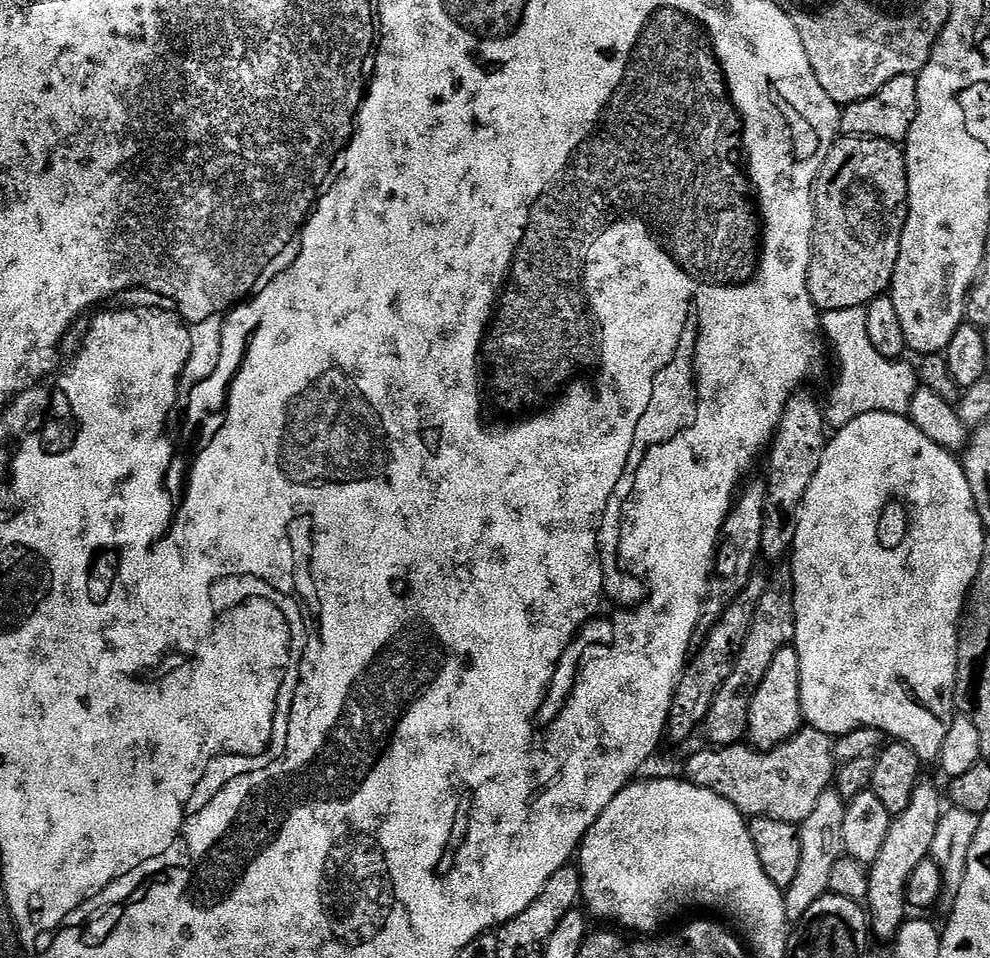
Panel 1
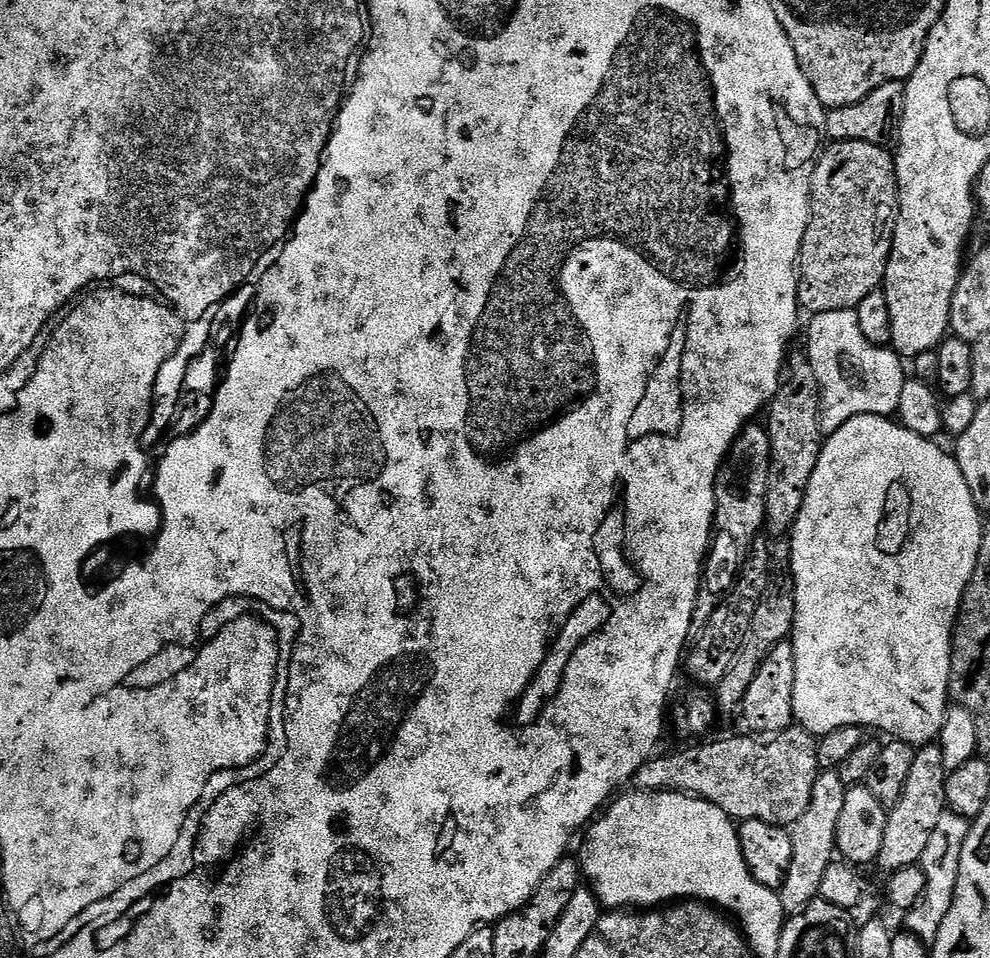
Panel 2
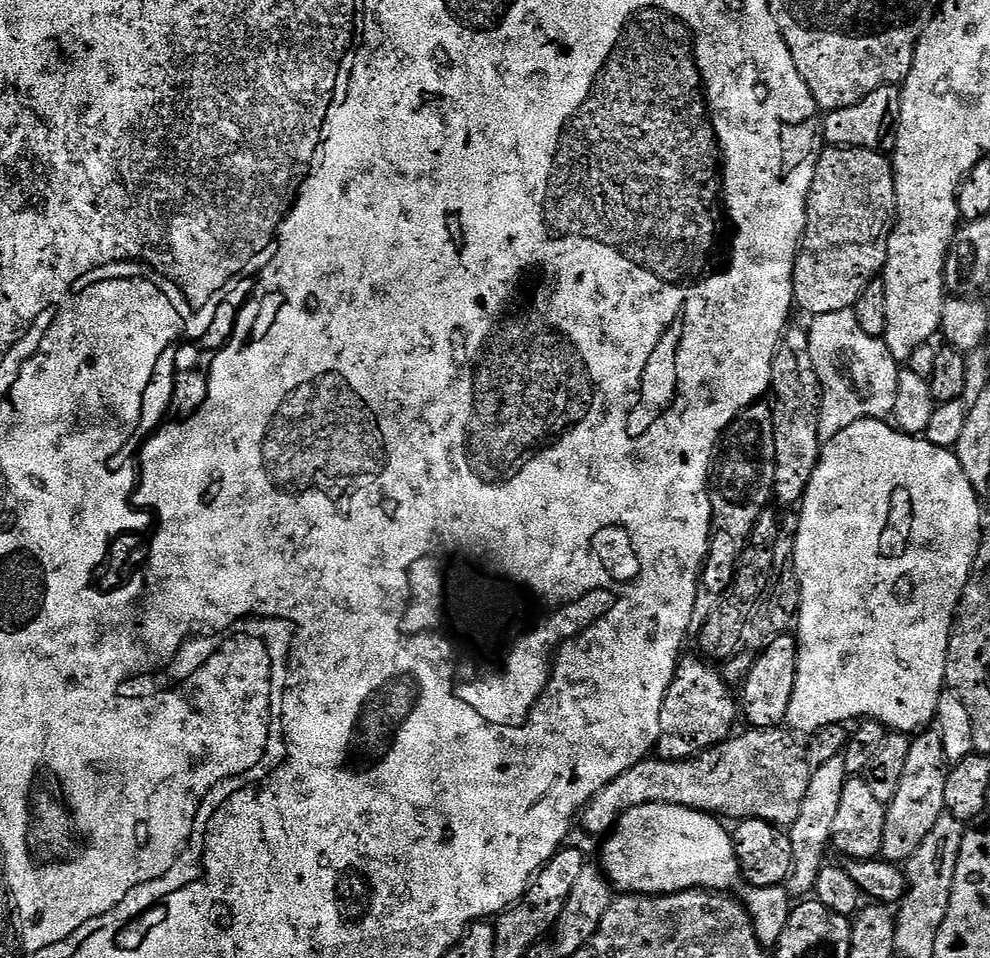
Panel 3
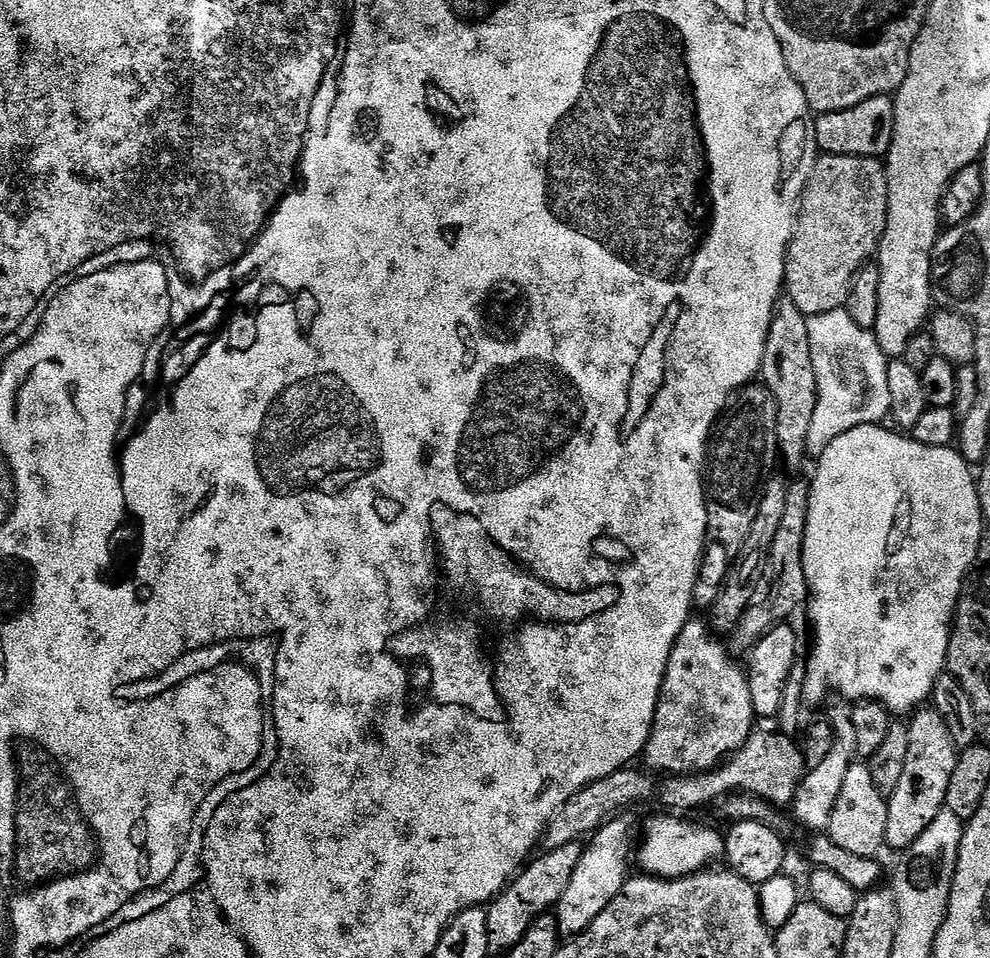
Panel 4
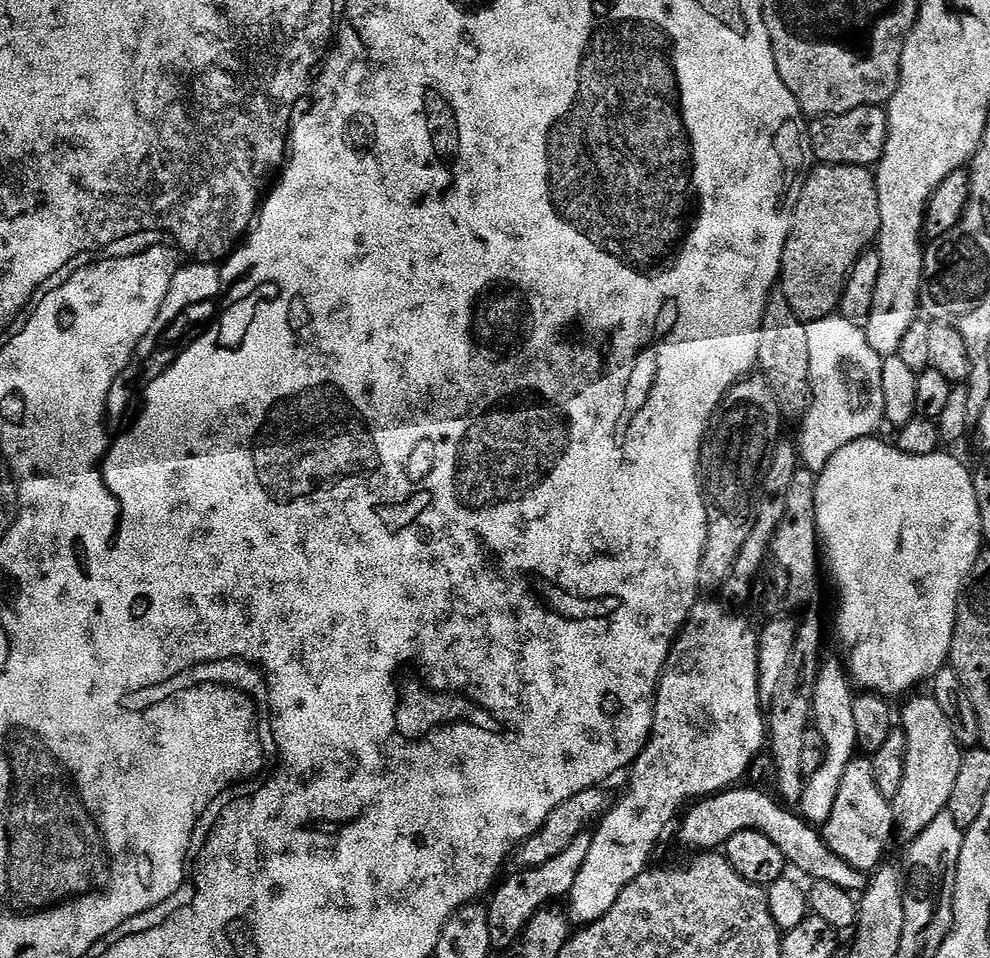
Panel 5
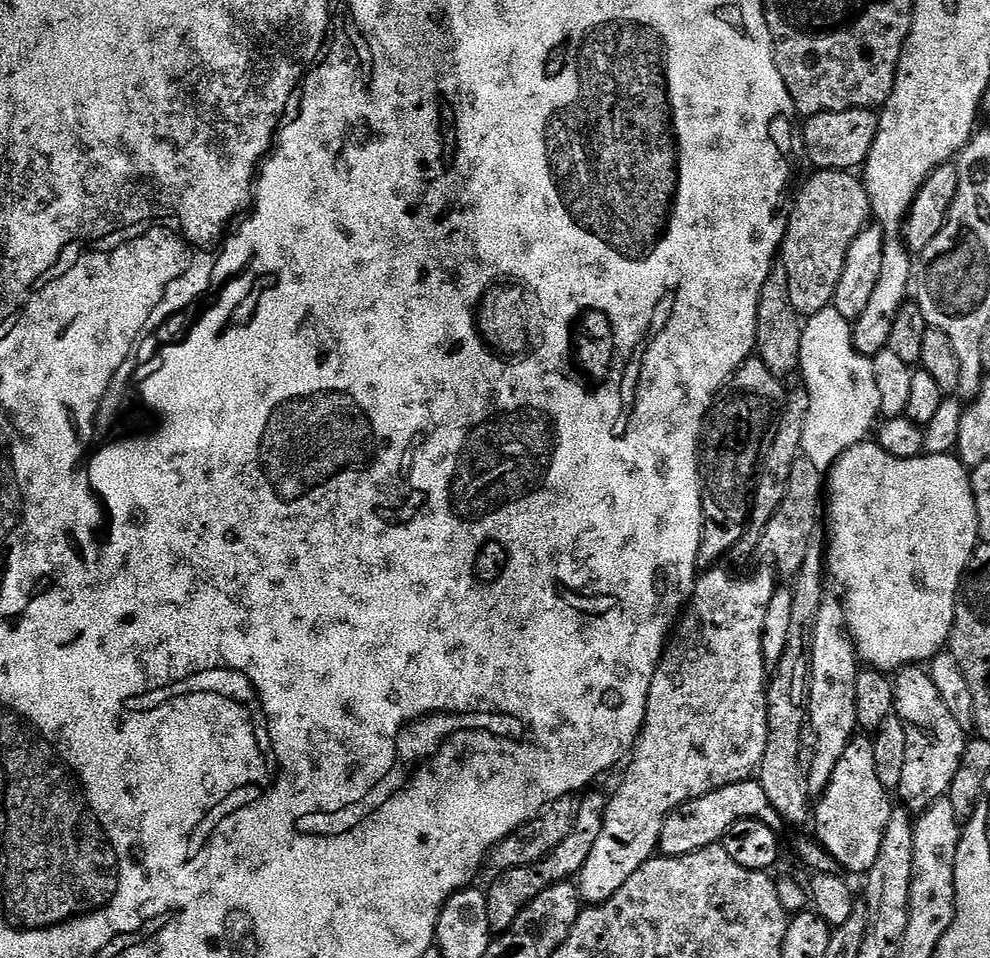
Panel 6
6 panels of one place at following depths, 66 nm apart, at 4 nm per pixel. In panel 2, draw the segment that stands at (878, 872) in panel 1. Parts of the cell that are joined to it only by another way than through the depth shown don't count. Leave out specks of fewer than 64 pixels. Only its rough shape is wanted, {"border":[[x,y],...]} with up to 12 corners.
{"border":[[942,750],[917,751],[878,861],[919,865],[946,811]]}

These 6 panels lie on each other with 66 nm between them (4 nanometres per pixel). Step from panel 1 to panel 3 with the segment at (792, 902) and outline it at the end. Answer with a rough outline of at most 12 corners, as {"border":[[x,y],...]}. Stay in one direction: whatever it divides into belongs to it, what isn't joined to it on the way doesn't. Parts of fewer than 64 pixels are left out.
{"border":[[843,755],[815,765],[787,829],[793,897],[815,893],[849,778]]}

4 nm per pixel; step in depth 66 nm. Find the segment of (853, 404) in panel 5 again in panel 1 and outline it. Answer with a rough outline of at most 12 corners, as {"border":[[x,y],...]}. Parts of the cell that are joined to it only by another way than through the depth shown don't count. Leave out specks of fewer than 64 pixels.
{"border":[[866,307],[820,318],[836,351],[833,429],[871,412],[907,413],[917,369],[870,342]]}

